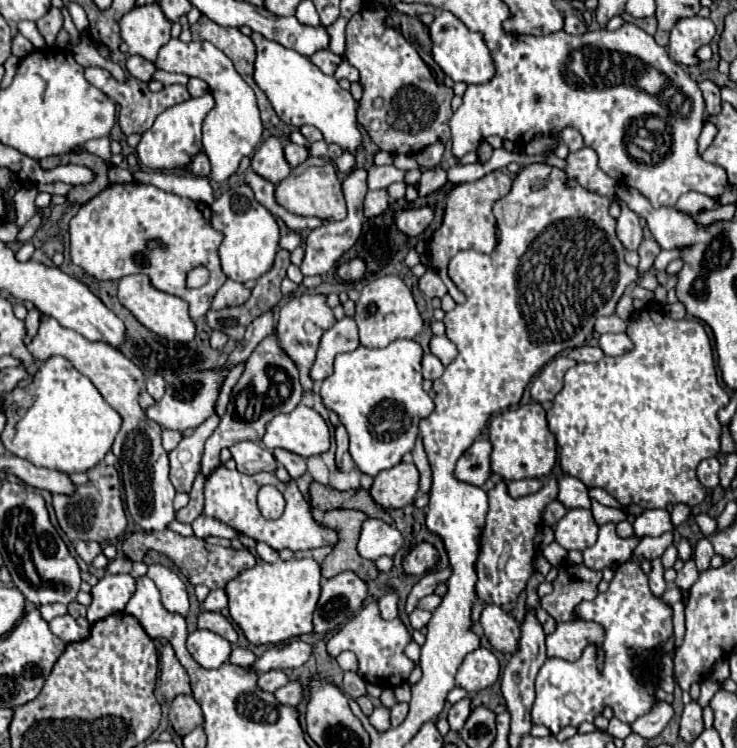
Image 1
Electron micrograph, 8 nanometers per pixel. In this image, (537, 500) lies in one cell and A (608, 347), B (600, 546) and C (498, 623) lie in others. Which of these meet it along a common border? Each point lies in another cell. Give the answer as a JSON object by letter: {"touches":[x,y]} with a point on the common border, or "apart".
{"A":"apart","B":"apart","C":{"touches":[495,604]}}

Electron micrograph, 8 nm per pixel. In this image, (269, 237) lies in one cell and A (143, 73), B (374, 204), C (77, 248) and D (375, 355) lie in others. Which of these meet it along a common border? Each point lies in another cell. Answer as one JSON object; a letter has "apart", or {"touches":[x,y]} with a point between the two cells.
{"A":"apart","B":"apart","C":{"touches":[220,242]},"D":"apart"}

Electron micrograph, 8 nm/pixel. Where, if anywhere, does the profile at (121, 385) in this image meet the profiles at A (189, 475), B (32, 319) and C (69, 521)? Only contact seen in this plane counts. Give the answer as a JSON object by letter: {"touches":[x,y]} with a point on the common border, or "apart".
{"A":{"touches":[168,473]},"B":{"touches":[37,330]},"C":{"touches":[122,492]}}

